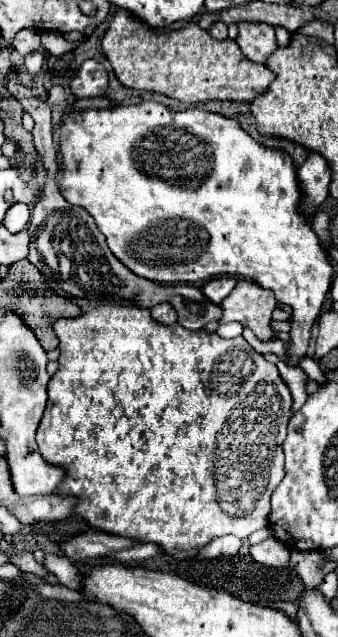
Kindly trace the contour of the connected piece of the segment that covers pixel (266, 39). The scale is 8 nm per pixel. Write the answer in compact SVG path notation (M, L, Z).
M239 23L237 45L241 47L243 55L255 63L265 63L267 55L271 55L277 47L273 27L267 23Z

